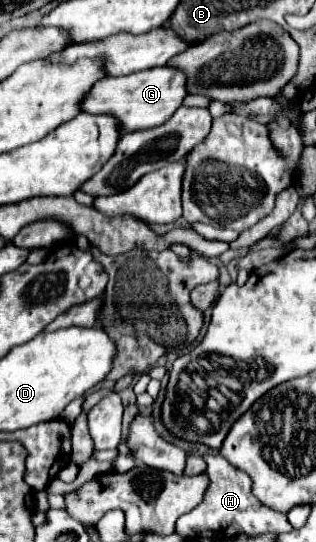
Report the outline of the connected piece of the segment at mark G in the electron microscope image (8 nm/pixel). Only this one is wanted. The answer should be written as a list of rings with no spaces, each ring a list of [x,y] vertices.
[[[151,67],[145,71],[137,71],[123,77],[107,77],[93,85],[89,97],[83,103],[83,111],[87,113],[111,113],[121,123],[121,129],[139,131],[163,125],[187,97],[187,75],[175,67]]]

